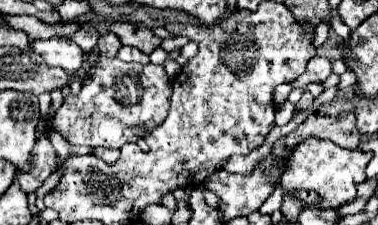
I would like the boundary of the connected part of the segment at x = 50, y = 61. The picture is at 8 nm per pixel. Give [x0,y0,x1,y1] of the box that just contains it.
[31,38,83,74]

